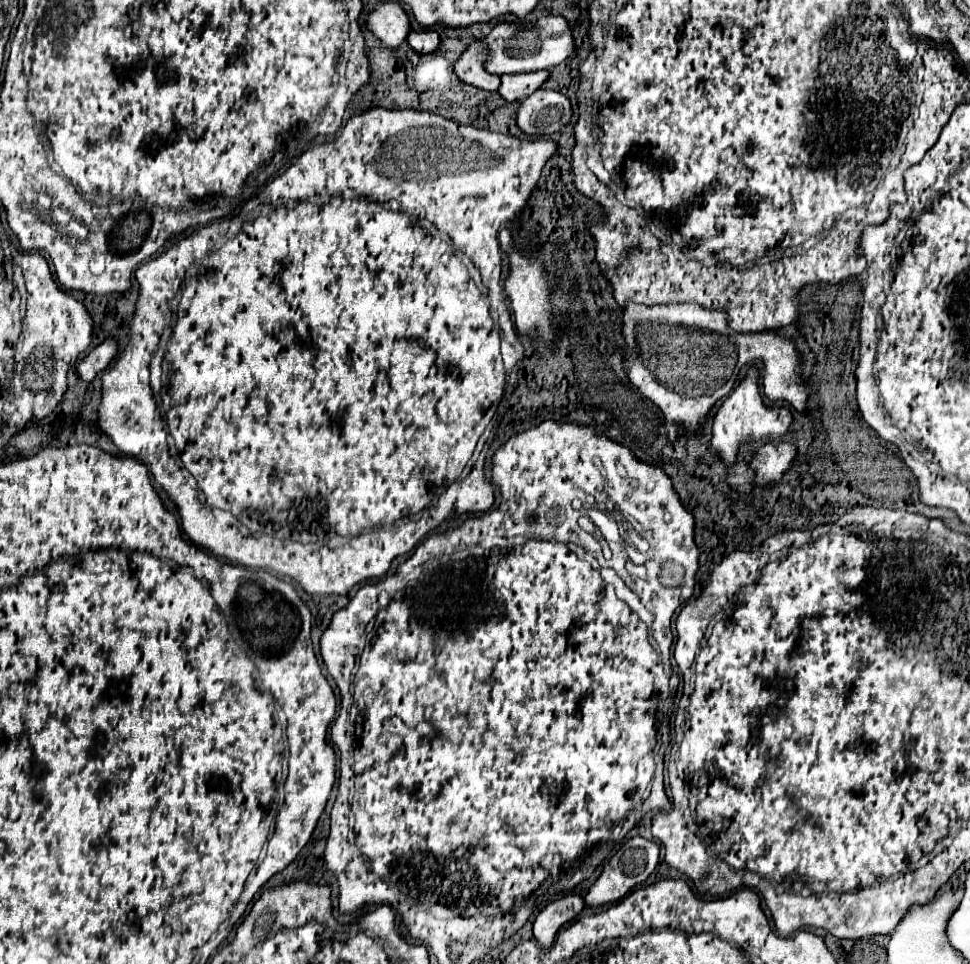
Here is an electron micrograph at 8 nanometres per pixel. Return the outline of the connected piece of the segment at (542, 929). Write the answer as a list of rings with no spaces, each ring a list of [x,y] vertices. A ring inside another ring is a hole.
[[[566,895],[548,903],[534,921],[534,937],[542,947],[550,947],[558,929],[572,921],[584,909],[584,899],[580,895]]]

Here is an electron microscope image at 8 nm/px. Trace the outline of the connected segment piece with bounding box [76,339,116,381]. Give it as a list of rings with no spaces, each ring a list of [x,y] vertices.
[[[108,339],[104,341],[102,345],[98,345],[96,349],[92,349],[84,359],[82,363],[78,363],[76,367],[76,373],[82,381],[92,381],[100,371],[104,371],[110,361],[114,359],[116,355],[116,341],[114,339]]]

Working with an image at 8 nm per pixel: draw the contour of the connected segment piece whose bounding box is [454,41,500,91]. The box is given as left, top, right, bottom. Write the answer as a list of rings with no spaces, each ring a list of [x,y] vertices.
[[[472,43],[464,49],[464,53],[458,57],[454,65],[454,73],[458,79],[466,85],[484,89],[484,91],[496,91],[500,77],[492,77],[482,69],[482,43]]]

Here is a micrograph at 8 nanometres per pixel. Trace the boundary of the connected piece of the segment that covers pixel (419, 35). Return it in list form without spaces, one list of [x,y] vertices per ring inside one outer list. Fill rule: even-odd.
[[[412,31],[408,33],[406,41],[416,53],[432,53],[440,45],[440,37],[434,31]]]

